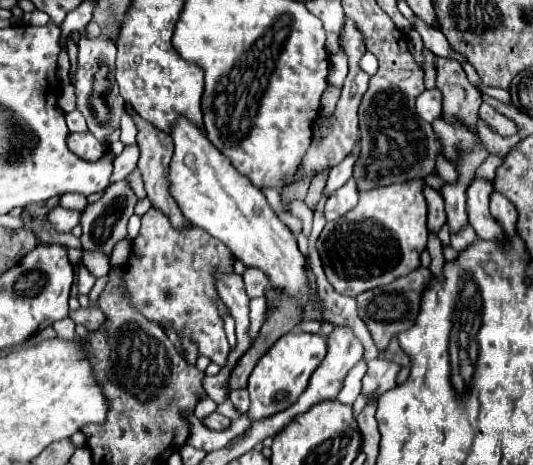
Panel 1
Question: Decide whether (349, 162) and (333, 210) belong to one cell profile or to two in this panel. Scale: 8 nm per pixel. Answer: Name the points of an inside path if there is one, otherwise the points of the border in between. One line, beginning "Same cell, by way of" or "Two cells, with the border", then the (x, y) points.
Two cells, with the border (328, 196), (331, 195), (333, 192), (336, 192), (347, 180), (349, 180), (349, 178), (352, 177)

